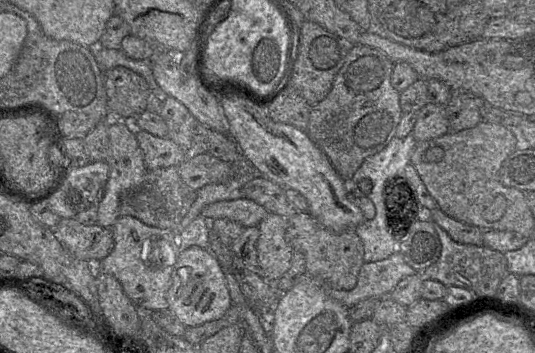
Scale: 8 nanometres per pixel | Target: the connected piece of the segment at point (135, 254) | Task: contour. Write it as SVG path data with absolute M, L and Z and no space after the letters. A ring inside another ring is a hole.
M119 216L111 230L114 247L105 258L94 263L95 269L114 276L125 294L143 313L168 309L167 292L180 254L178 233L146 225L133 216Z

